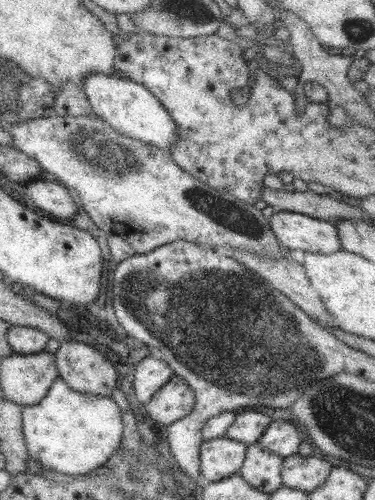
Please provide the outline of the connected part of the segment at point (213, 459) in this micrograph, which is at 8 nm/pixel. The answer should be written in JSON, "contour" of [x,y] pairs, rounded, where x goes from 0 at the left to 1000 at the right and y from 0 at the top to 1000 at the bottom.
{"contour":[[[603,870],[595,876],[541,880],[533,906],[541,952],[560,964],[576,964],[637,946],[656,916],[659,892]]]}

